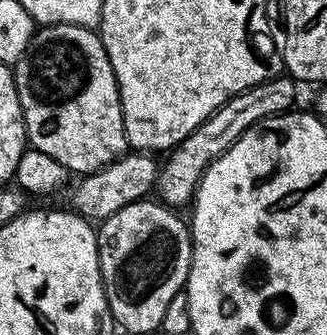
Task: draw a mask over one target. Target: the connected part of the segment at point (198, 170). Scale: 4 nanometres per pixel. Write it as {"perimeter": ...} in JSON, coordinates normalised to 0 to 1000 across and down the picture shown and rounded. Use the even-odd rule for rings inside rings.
{"perimeter":[[[862,218],[810,248],[780,254],[719,290],[706,290],[651,340],[642,355],[621,361],[609,385],[596,385],[544,439],[514,454],[508,487],[489,490],[474,582],[505,615],[554,624],[554,615],[587,609],[590,585],[602,579],[602,555],[615,549],[621,516],[670,466],[694,448],[768,373],[823,355],[835,343],[865,343],[875,331],[899,328],[908,296],[911,251],[881,221]]]}

